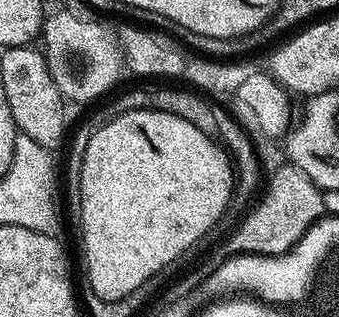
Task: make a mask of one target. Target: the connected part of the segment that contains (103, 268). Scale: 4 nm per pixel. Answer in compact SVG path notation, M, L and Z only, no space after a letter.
M139 108L129 112L121 112L119 116L113 116L106 121L102 127L94 132L88 139L86 154L82 158L80 167L80 224L84 227L84 260L88 263L88 285L87 287L98 298L107 300L121 300L126 294L136 292L139 288L149 283L159 274L163 268L168 268L183 252L188 252L220 219L224 216L228 204L234 200L234 164L227 151L213 137L207 136L187 115L179 111L163 112L162 110L150 110Z

